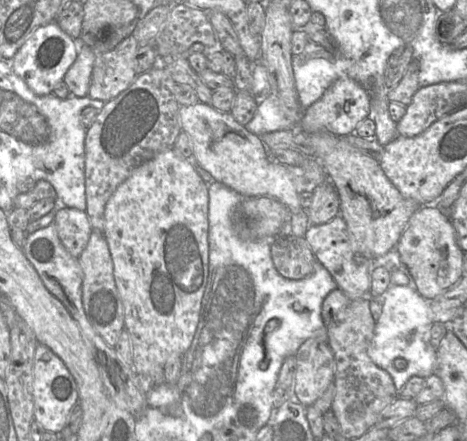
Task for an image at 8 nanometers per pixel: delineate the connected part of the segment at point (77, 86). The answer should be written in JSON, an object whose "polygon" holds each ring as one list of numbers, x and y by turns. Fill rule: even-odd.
{"polygon":[[78,44,77,57,63,78,70,96,85,97,88,95,95,59,96,55,91,48]]}

